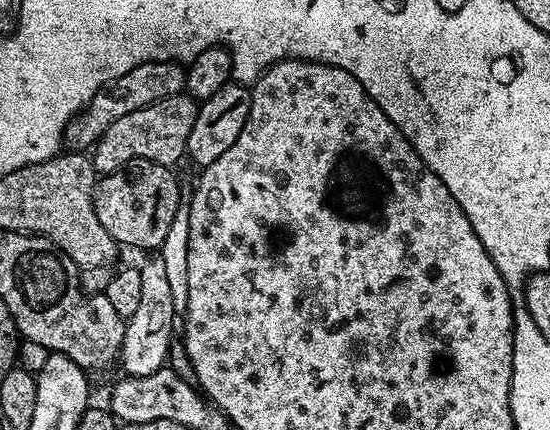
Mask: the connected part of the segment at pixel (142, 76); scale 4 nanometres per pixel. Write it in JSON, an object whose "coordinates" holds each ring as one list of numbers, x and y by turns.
{"coordinates":[[177,60,144,62,131,68,131,72,123,72,123,76,106,82,103,88,99,88,99,92,95,92,95,96,85,108,72,118,63,135,64,141,68,145,70,142,74,151,88,151,100,138,101,133,111,124,115,124,115,120,119,120,119,116,139,112,139,108,147,108,147,104,155,104,155,100,167,100,167,96,182,93,185,88,185,72,186,67]]}

